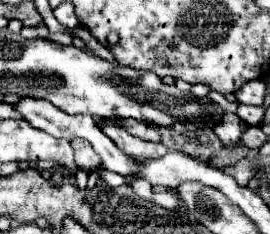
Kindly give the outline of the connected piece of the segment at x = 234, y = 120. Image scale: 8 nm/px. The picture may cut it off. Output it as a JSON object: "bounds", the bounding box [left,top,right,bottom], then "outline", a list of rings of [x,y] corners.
{"bounds":[213,112,243,144],"outline":[[[225,112],[221,116],[219,122],[213,124],[213,132],[217,134],[217,138],[223,142],[223,144],[237,144],[241,134],[243,134],[243,124],[241,124],[241,118],[237,114],[229,114]]]}

